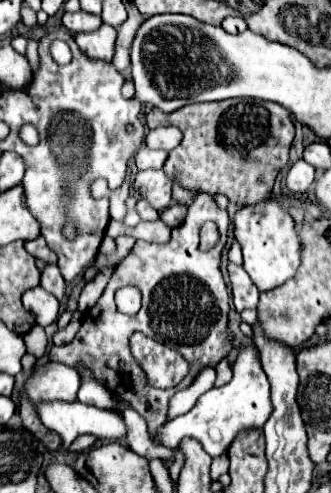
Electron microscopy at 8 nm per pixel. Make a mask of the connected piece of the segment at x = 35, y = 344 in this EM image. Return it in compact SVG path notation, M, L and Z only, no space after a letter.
M36 324L30 332L23 336L23 339L28 353L34 355L38 359L45 354L48 339L43 327Z

